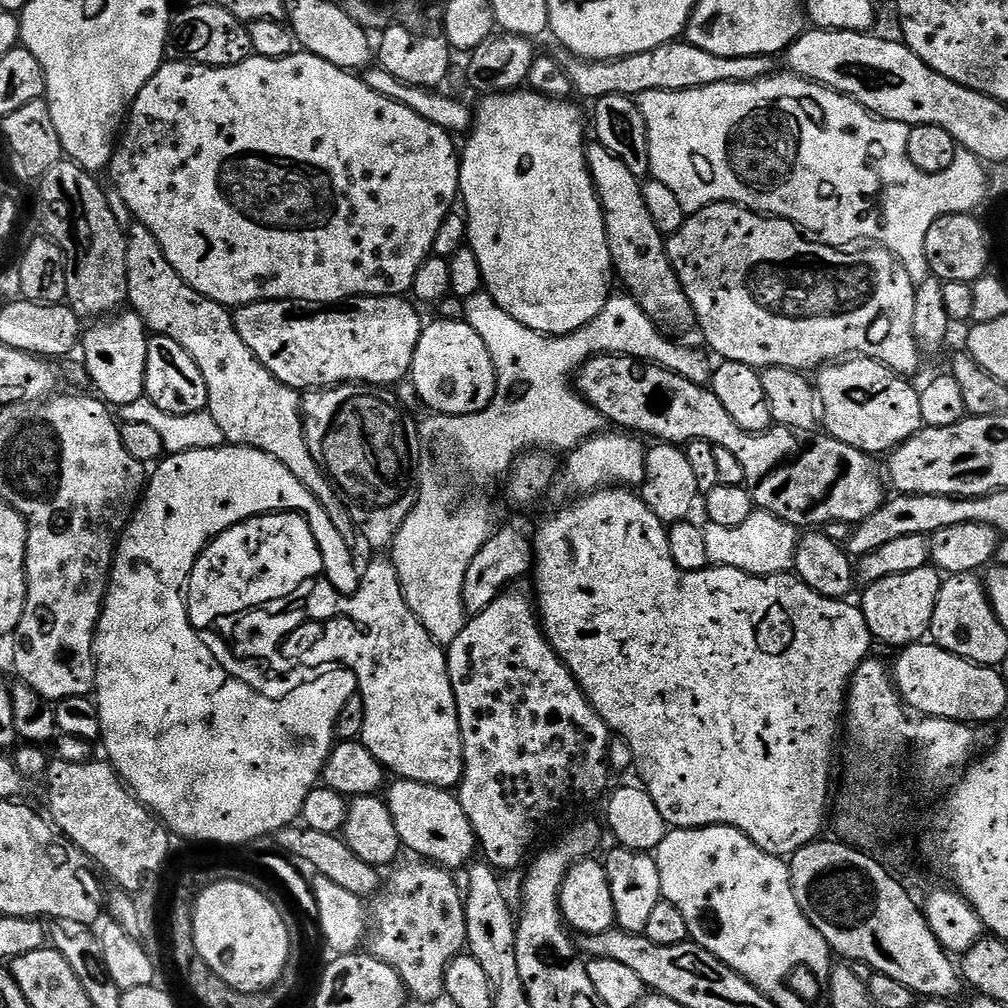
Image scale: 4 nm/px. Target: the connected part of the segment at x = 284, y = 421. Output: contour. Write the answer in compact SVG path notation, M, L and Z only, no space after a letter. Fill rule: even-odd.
M133 223L127 229L126 235L128 238L127 303L130 305L131 311L140 315L149 333L174 338L174 342L178 342L178 346L182 346L182 350L186 350L186 354L190 354L190 358L194 358L198 370L202 370L202 378L206 378L206 390L208 391L206 410L214 418L214 422L218 422L225 441L232 446L257 448L270 454L278 462L282 462L282 466L286 466L286 470L290 470L290 474L294 474L294 478L298 478L298 482L302 482L302 486L306 486L306 490L310 490L310 494L314 494L314 498L322 506L322 510L326 510L330 522L334 522L334 530L338 530L338 534L342 534L342 538L349 546L355 545L358 533L356 523L350 518L350 510L346 510L344 499L340 497L335 486L328 481L327 476L318 466L318 462L314 462L314 454L310 454L310 446L306 446L301 393L295 388L286 386L282 381L275 380L270 374L270 370L266 370L266 366L262 366L262 362L258 362L258 358L250 350L250 346L246 346L246 342L242 342L242 334L238 334L233 313L225 305L214 302L203 296L198 290L191 288L178 274L178 270L174 270L174 266L170 266L170 262L158 246L154 234L150 234L150 230L146 230L144 224Z

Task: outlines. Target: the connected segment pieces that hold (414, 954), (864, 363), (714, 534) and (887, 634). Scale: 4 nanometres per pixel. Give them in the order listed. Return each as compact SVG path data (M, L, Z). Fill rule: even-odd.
M431 862L416 863L420 864L397 863L387 873L389 876L386 876L380 891L371 897L370 924L374 931L370 936L370 952L382 962L386 962L386 966L398 970L398 978L402 978L404 988L413 1001L421 1000L424 1004L432 1004L444 996L446 970L450 962L465 951L468 943L464 896L461 885L460 888L456 885L456 880L452 877L455 875L449 869Z
M848 358L843 362L833 362L827 366L821 367L814 376L814 387L818 397L818 408L822 413L822 428L827 435L833 436L838 442L846 442L846 446L854 446L860 452L867 452L869 454L887 454L896 448L902 442L909 440L916 432L919 432L922 427L922 406L920 405L920 393L914 387L911 388L909 381L905 377L900 376L896 372L891 372L885 364L880 364L876 360L866 360L863 358Z
M754 510L740 526L703 525L706 554L713 565L737 568L752 576L773 576L779 572L792 572L796 563L797 529L774 514Z
M929 566L922 570L910 570L907 574L890 574L890 578L867 585L863 589L864 597L858 600L858 607L866 618L873 641L880 643L881 640L889 644L892 650L921 643L931 633L934 606L938 602L941 583L941 573Z

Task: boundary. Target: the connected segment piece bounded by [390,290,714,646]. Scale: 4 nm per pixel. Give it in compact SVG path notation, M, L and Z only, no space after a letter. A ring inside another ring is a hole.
M487 290L474 294L464 303L463 319L474 330L478 330L478 338L482 338L482 342L486 342L486 350L490 350L490 358L494 362L494 370L496 371L496 393L494 398L480 412L474 414L466 414L465 416L442 416L439 414L427 414L428 416L419 417L418 427L420 430L420 439L422 441L422 451L418 457L418 487L416 490L416 501L410 510L410 514L406 518L406 522L402 522L402 526L398 530L395 540L392 542L390 549L390 559L392 565L396 567L396 573L400 579L400 585L404 591L406 602L410 606L410 610L418 618L418 622L422 622L422 626L426 630L426 634L430 634L430 638L434 638L434 642L441 646L447 646L454 642L454 638L458 638L458 634L464 628L466 623L466 613L464 611L464 603L462 602L462 582L466 582L466 570L470 570L470 562L474 562L474 554L478 554L478 550L482 550L485 542L491 538L494 531L492 520L492 500L488 497L488 492L484 488L488 488L500 475L507 473L509 469L515 465L521 454L527 453L529 450L552 450L548 448L564 448L563 450L571 450L580 445L583 440L588 440L591 436L597 435L605 427L606 421L600 413L594 411L580 396L574 387L574 377L579 372L591 356L633 356L636 360L647 360L650 364L660 364L666 370L676 372L682 378L686 378L695 384L707 385L712 379L714 371L713 361L708 361L709 353L707 351L699 352L696 348L683 348L680 344L675 344L672 340L667 340L663 336L665 333L654 323L649 316L642 310L642 306L633 296L627 294L609 295L606 306L602 306L602 310L598 310L598 314L590 322L586 322L586 326L582 326L578 330L574 330L565 336L544 336L540 332L530 330L526 326L522 326L522 322L518 322L518 318L510 318L510 314L506 314L506 310L502 310L502 306L498 306L498 302L494 302L494 298ZM464 468L468 471L468 476L472 479L472 484L476 489L469 494L464 489Z

